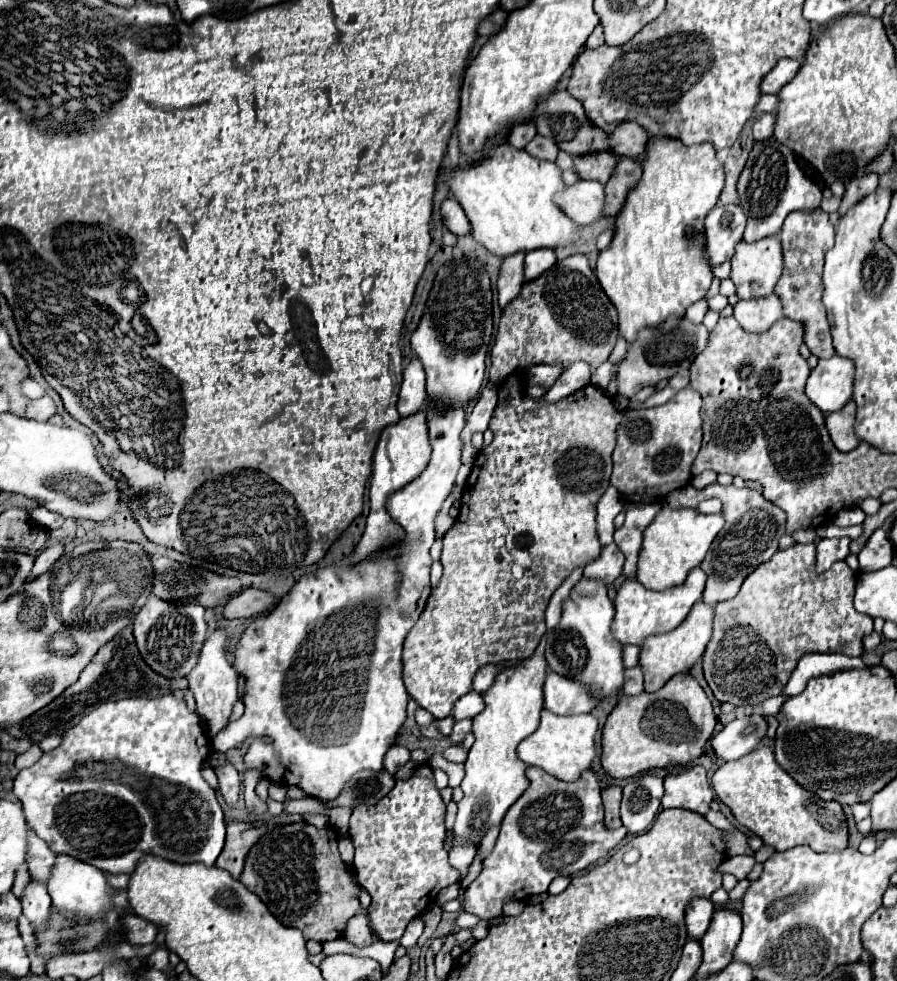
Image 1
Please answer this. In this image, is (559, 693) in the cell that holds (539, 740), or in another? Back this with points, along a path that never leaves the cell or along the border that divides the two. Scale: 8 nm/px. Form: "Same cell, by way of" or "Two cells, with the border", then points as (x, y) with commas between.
Two cells, with the border (544, 709), (547, 709), (548, 711), (553, 712), (553, 714), (558, 715), (577, 715), (585, 713)

